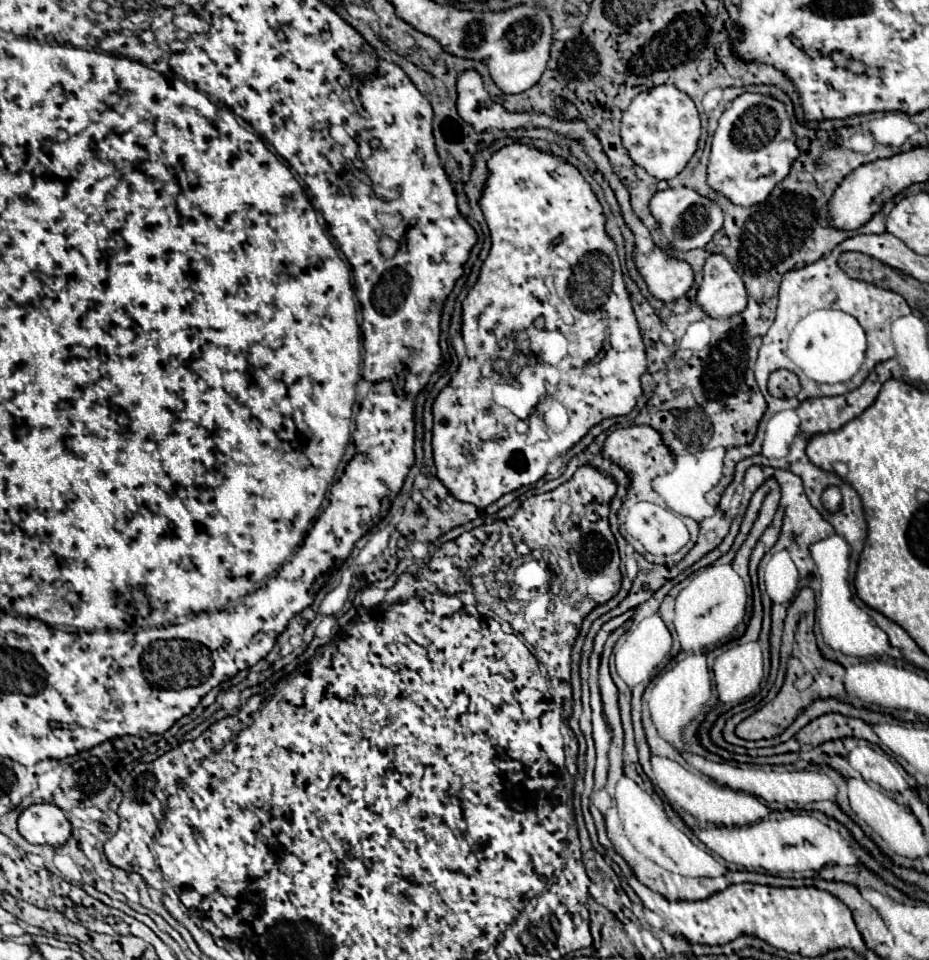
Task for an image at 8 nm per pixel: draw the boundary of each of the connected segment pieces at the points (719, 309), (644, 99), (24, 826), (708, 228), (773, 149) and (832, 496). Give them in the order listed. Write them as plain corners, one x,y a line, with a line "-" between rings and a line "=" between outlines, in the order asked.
714,253
706,259
704,281
696,295
698,305
710,317
730,317
746,307
746,287
732,263
=
674,85
652,87
634,97
622,113
622,143
632,161
656,179
676,177
692,159
700,139
700,117
694,101
=
36,803
20,813
18,831
28,843
62,845
70,837
70,821
60,807
=
668,187
664,191
658,191
650,201
650,211
656,217
656,221
660,223
662,235
668,239
668,243
674,249
706,247
724,223
724,213
720,211
718,203
714,203
712,199
708,199
688,187
676,187
676,189
=
742,93
718,121
708,163
708,185
742,207
762,203
788,175
798,155
796,133
784,103
762,93
=
828,487
824,493
822,493
822,503
828,507
828,509
838,509
838,505
840,505
840,501
842,501
842,495
840,495
840,489
838,487

